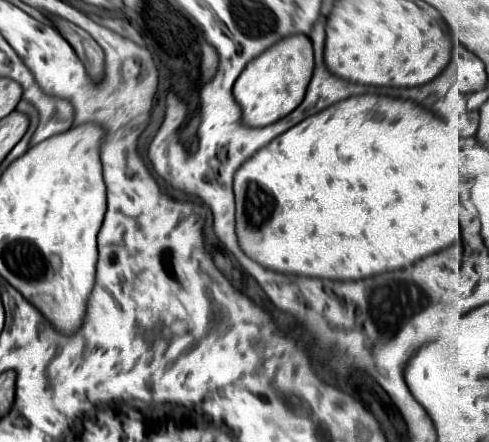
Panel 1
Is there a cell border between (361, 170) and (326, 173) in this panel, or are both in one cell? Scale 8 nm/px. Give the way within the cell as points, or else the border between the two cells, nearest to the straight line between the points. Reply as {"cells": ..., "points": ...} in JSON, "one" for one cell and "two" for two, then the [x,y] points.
{"cells":"one","points":[[343,174]]}

